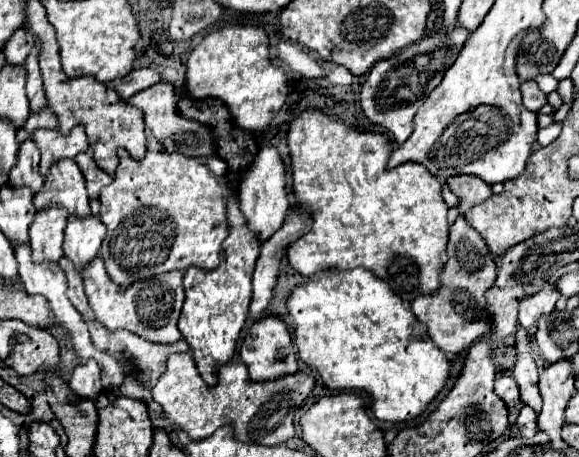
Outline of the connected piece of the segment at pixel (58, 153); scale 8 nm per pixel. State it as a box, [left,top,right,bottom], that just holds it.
[32,127,88,177]

